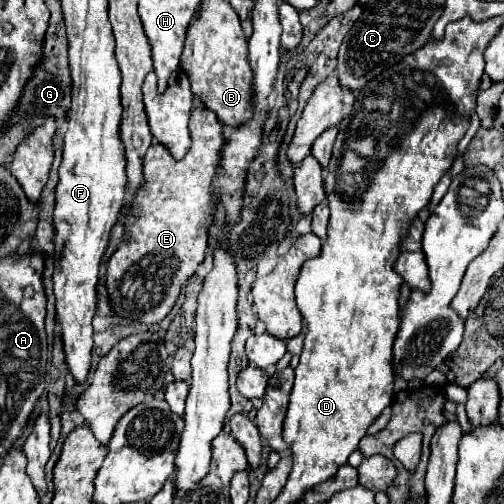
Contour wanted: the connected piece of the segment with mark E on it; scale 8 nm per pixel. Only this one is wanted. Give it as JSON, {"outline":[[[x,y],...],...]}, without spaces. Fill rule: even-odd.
{"outline":[[[203,103],[191,111],[189,131],[193,143],[183,159],[175,159],[161,143],[153,143],[145,153],[145,185],[127,217],[129,241],[107,263],[105,281],[111,307],[121,319],[147,325],[159,323],[173,309],[181,287],[205,257],[209,225],[217,203],[213,179],[219,171],[225,139],[217,115],[207,111]]]}

